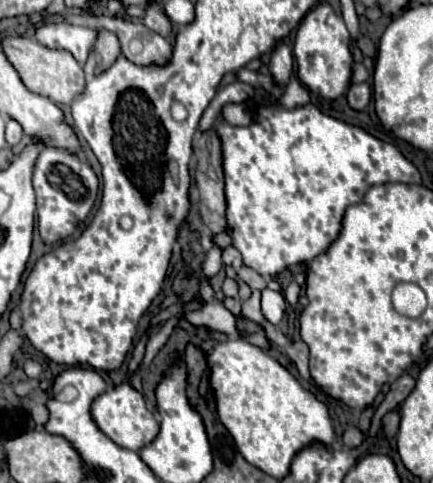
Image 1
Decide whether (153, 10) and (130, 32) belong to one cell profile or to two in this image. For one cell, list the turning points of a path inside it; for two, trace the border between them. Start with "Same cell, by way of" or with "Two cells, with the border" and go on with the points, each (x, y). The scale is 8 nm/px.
Two cells, with the border (141, 22), (146, 27), (149, 27), (152, 31), (154, 31), (154, 33), (158, 33), (158, 35), (161, 35), (164, 39), (172, 41)

